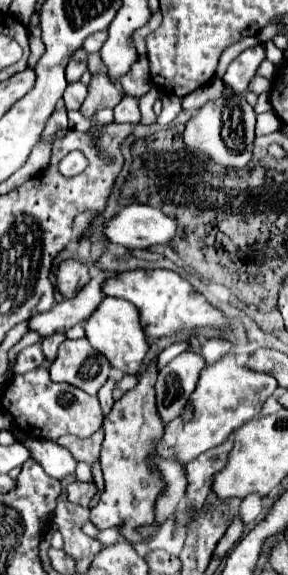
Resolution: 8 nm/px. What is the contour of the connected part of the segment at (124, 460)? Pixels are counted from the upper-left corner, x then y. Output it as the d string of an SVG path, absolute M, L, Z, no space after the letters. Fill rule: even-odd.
M158 356L150 360L148 368L140 374L138 386L130 392L126 392L118 402L114 402L112 412L104 418L104 442L102 442L102 454L100 454L100 462L102 462L102 472L104 472L104 482L106 488L98 500L98 504L90 510L90 522L98 528L112 528L112 526L122 526L122 534L130 544L140 544L142 538L136 532L136 528L144 526L144 524L152 524L154 522L154 502L156 496L162 492L162 480L160 480L160 472L150 472L148 468L148 460L152 458L154 462L158 462L158 458L154 456L154 442L162 438L164 434L164 422L156 410L154 404L154 382L156 382L156 374L158 374Z

